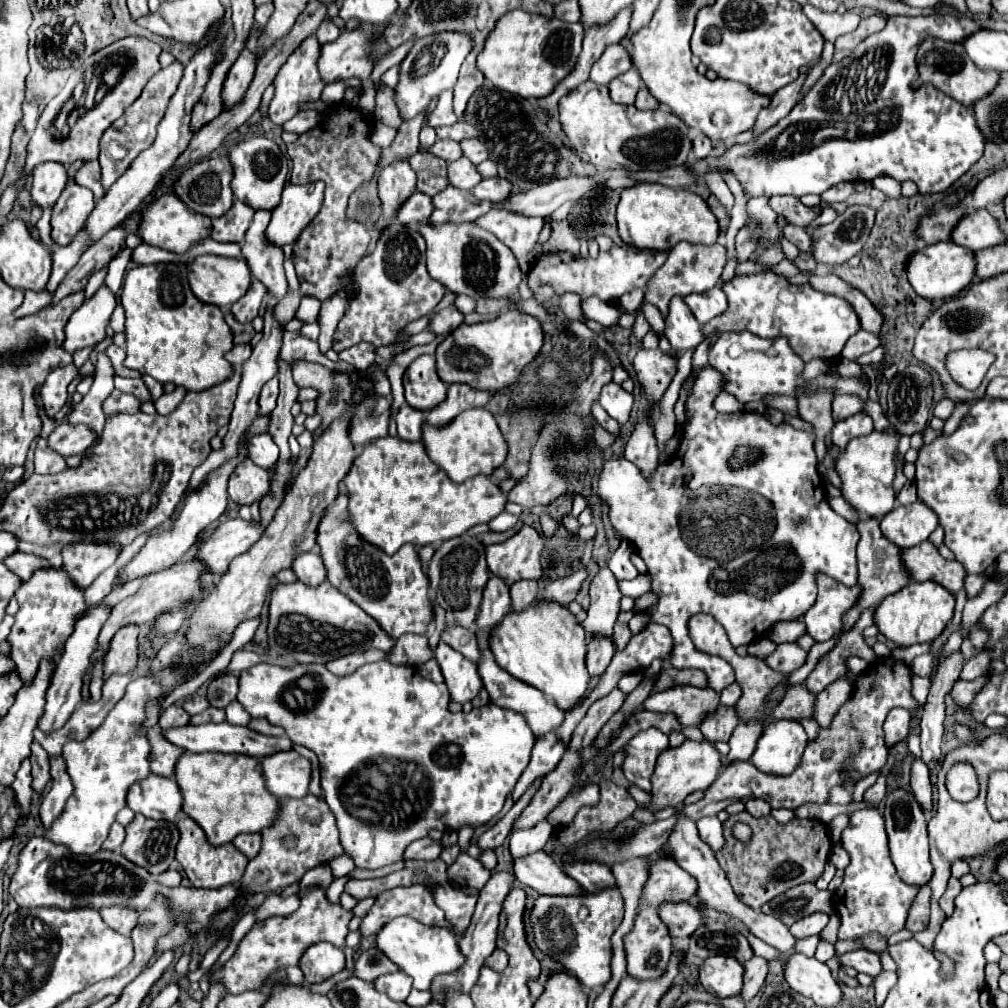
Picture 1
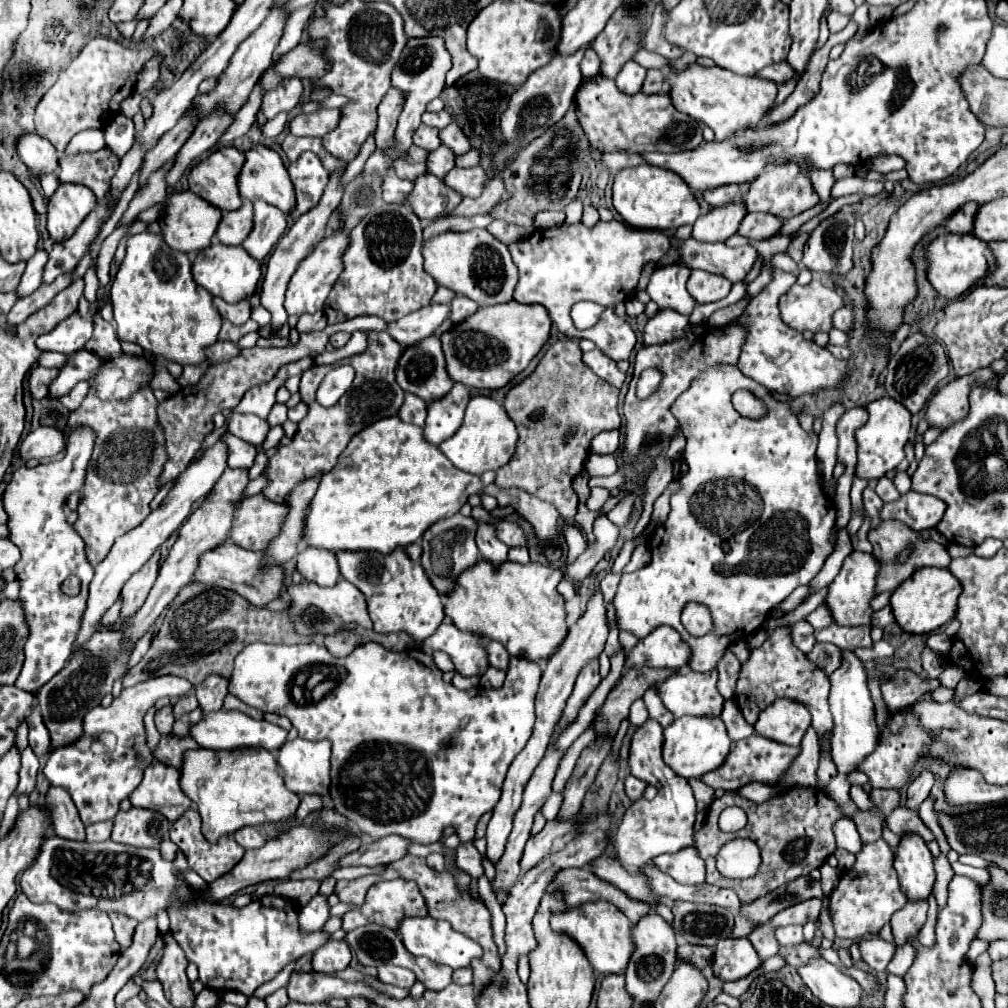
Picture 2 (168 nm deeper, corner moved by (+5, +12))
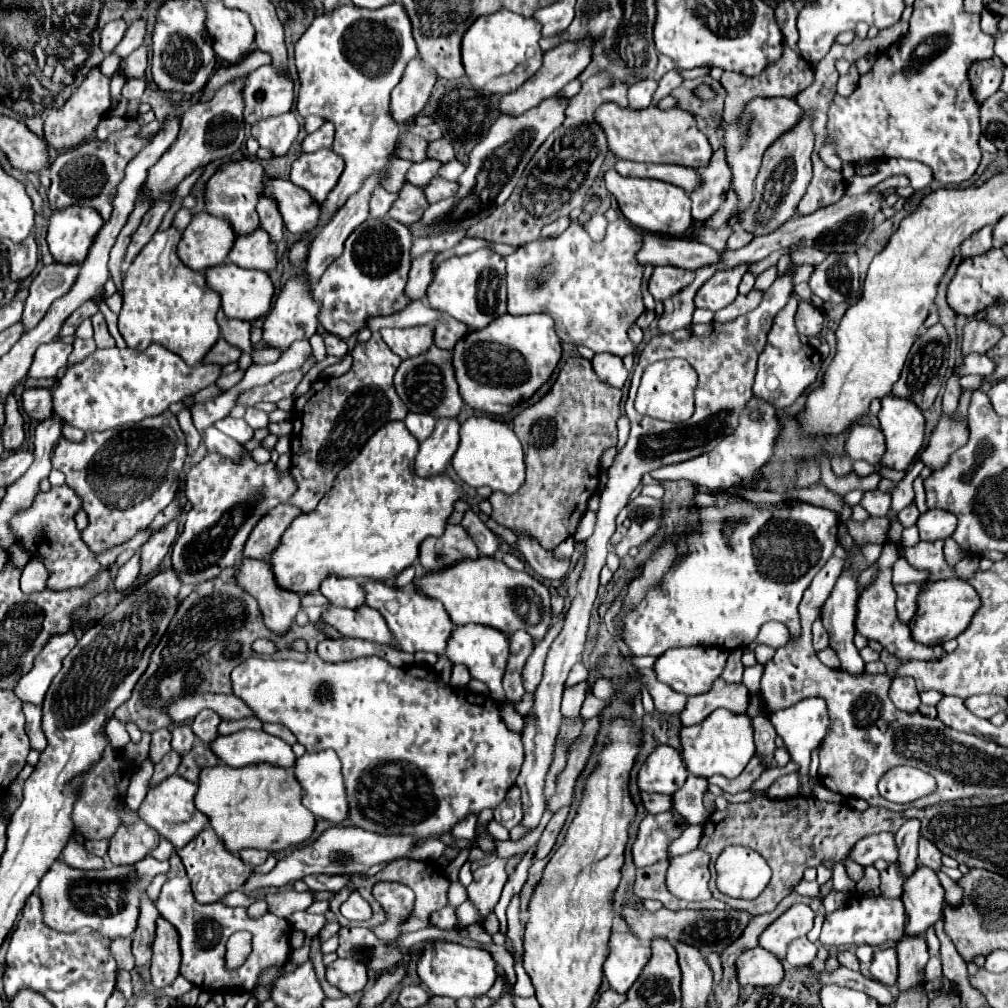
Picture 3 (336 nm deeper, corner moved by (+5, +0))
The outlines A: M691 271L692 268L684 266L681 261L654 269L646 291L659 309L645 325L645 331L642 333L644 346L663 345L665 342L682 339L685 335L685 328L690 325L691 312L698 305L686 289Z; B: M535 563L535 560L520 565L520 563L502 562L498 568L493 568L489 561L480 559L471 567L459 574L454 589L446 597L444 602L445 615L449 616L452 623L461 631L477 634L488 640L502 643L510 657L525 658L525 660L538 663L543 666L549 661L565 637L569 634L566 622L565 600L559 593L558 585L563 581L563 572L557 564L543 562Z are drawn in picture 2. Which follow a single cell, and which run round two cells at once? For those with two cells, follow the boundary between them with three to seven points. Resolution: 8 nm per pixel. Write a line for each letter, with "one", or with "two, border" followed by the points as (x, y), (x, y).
A: two, border (658, 310), (671, 308), (689, 317)
B: one

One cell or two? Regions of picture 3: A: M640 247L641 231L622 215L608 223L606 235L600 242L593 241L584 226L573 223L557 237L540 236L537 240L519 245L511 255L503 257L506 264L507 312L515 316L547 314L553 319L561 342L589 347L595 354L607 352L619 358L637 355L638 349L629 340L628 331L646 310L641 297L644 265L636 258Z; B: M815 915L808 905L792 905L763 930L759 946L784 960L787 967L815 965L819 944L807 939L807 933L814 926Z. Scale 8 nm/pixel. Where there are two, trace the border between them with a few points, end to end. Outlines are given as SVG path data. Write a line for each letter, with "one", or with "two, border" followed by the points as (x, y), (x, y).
A: one
B: two, border (806, 936), (800, 936), (787, 946), (784, 959)

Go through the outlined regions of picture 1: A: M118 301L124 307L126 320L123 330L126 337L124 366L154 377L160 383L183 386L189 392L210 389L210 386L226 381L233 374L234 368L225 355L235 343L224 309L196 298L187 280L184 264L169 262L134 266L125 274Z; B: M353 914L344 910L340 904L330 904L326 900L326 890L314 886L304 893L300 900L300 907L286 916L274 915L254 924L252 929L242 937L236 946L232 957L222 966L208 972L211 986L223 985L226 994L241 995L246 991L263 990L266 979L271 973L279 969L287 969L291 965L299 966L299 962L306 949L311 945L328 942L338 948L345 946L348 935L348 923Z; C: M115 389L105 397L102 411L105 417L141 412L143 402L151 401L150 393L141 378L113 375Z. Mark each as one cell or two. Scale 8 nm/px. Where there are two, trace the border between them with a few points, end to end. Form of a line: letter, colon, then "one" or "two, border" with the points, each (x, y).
A: one
B: one
C: two, border (115, 388), (124, 392), (130, 392), (143, 401)

